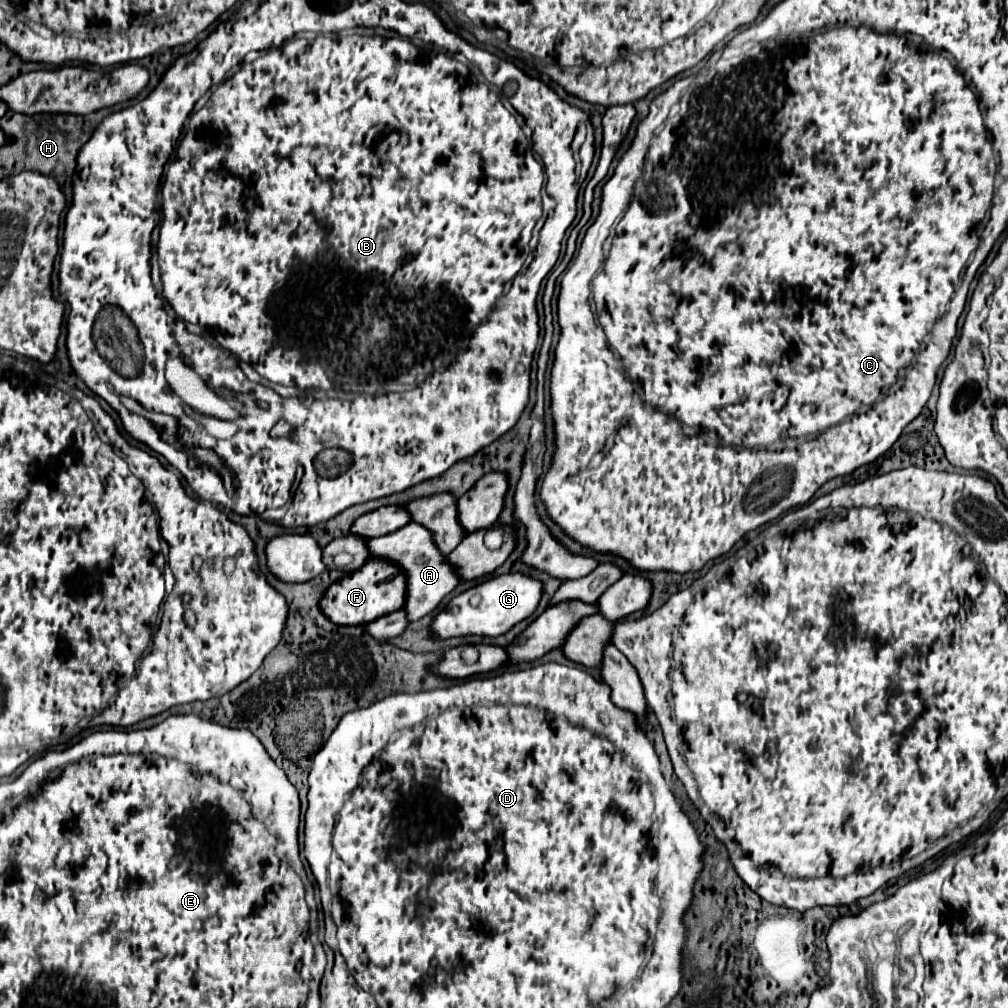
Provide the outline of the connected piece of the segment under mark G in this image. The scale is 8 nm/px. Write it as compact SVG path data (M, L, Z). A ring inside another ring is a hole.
M514 571L506 575L498 575L478 583L476 587L456 595L446 609L442 609L432 625L436 637L460 637L460 635L486 635L498 637L510 631L516 623L528 619L542 599L542 581L534 579L526 573Z

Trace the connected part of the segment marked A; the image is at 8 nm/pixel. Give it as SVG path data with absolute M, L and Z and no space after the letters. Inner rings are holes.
M412 521L394 533L370 539L368 547L374 557L390 559L406 571L408 593L406 593L404 609L406 609L410 621L416 621L416 619L428 615L430 611L434 611L442 603L442 599L462 583L458 569L452 563L448 563L446 555L442 555L438 551L438 545L434 543L434 535L430 535L430 531L426 531L426 527L422 527L420 523Z

